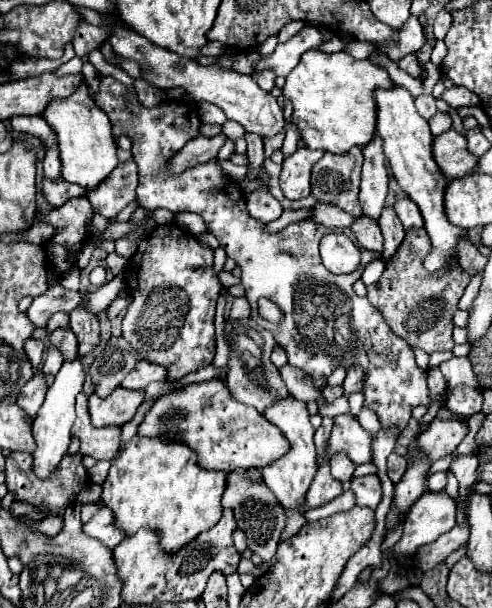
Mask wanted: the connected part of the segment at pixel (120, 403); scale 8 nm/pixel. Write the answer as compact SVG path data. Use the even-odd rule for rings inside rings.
M116 388L110 396L98 398L92 394L88 398L88 412L92 418L94 426L122 426L130 422L142 404L144 392L138 390L126 390L126 388Z

